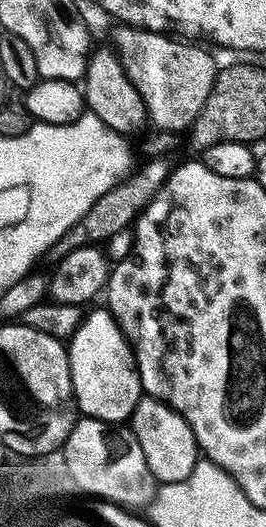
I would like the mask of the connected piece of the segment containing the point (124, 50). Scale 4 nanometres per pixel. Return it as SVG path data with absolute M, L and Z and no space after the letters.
M130 24L115 26L109 44L119 57L119 67L141 94L150 123L164 132L190 129L209 98L209 90L213 90L217 71L214 58L203 49L206 47L167 34L136 30Z

